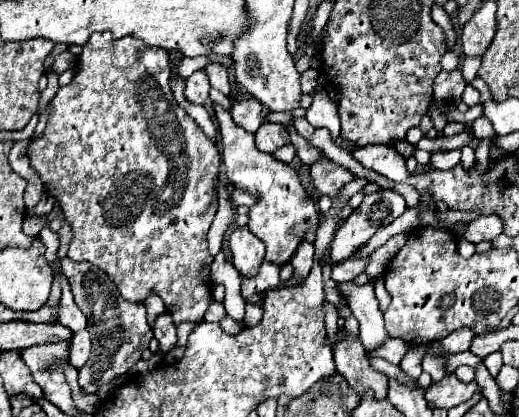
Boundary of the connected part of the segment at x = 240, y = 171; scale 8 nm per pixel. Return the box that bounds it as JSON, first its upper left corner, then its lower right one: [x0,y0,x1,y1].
[214,105,320,265]

